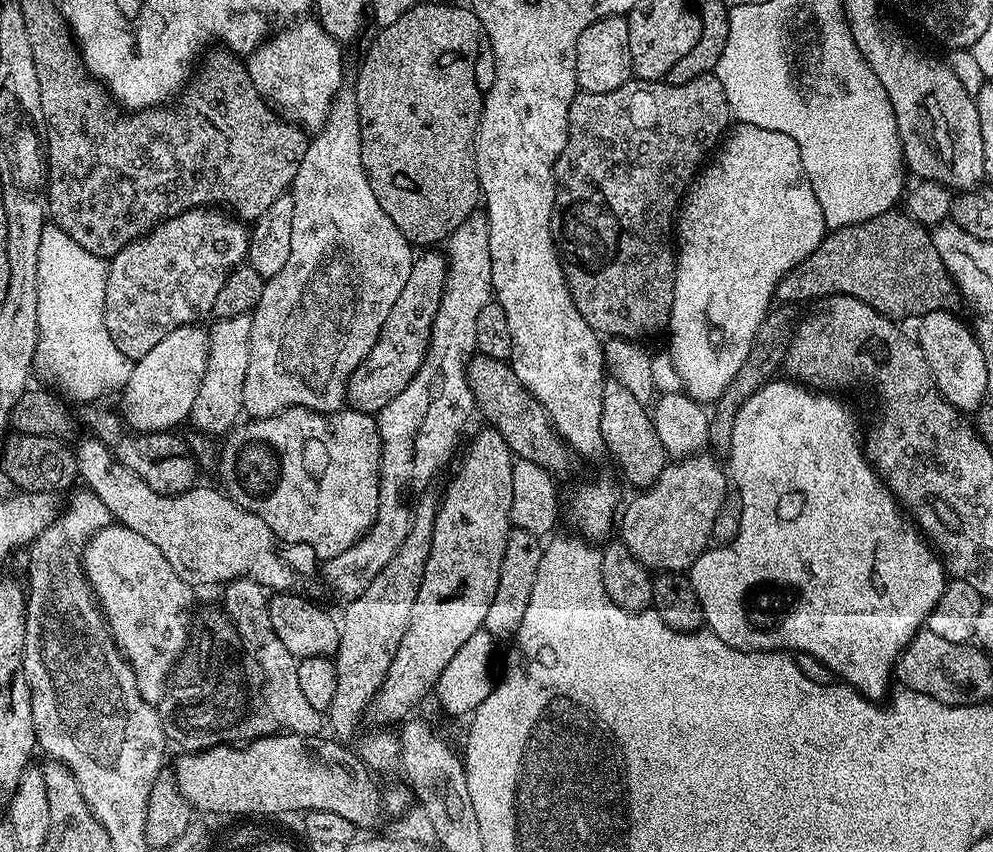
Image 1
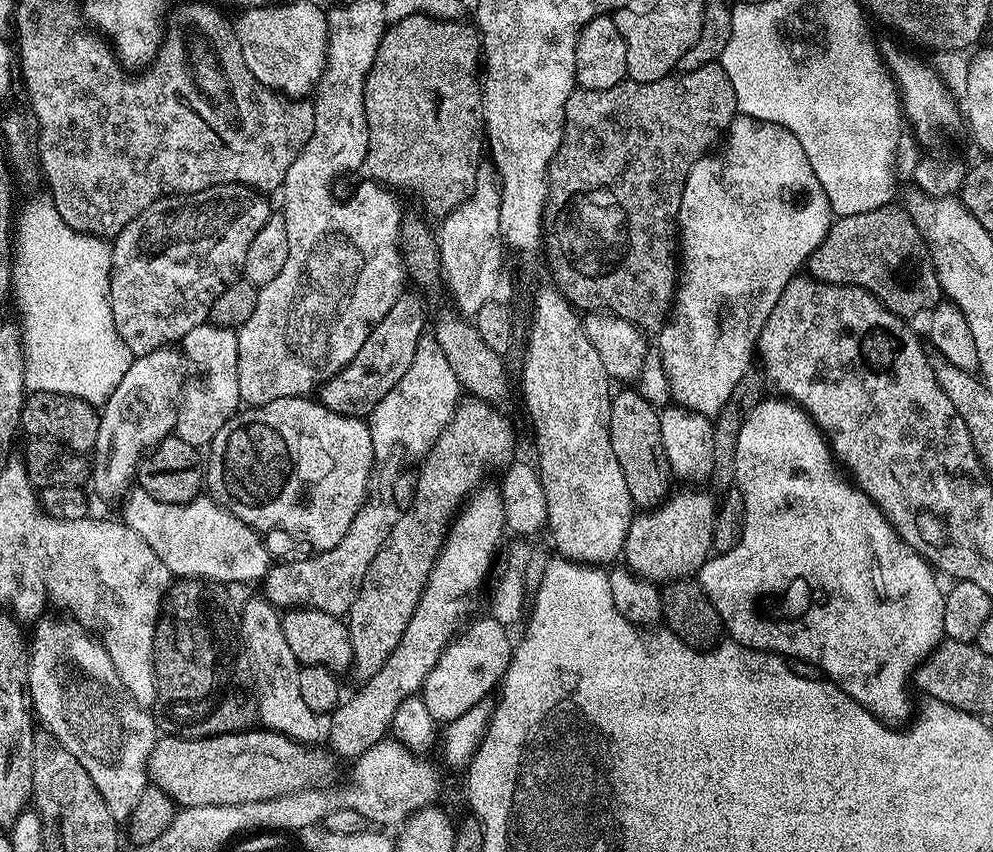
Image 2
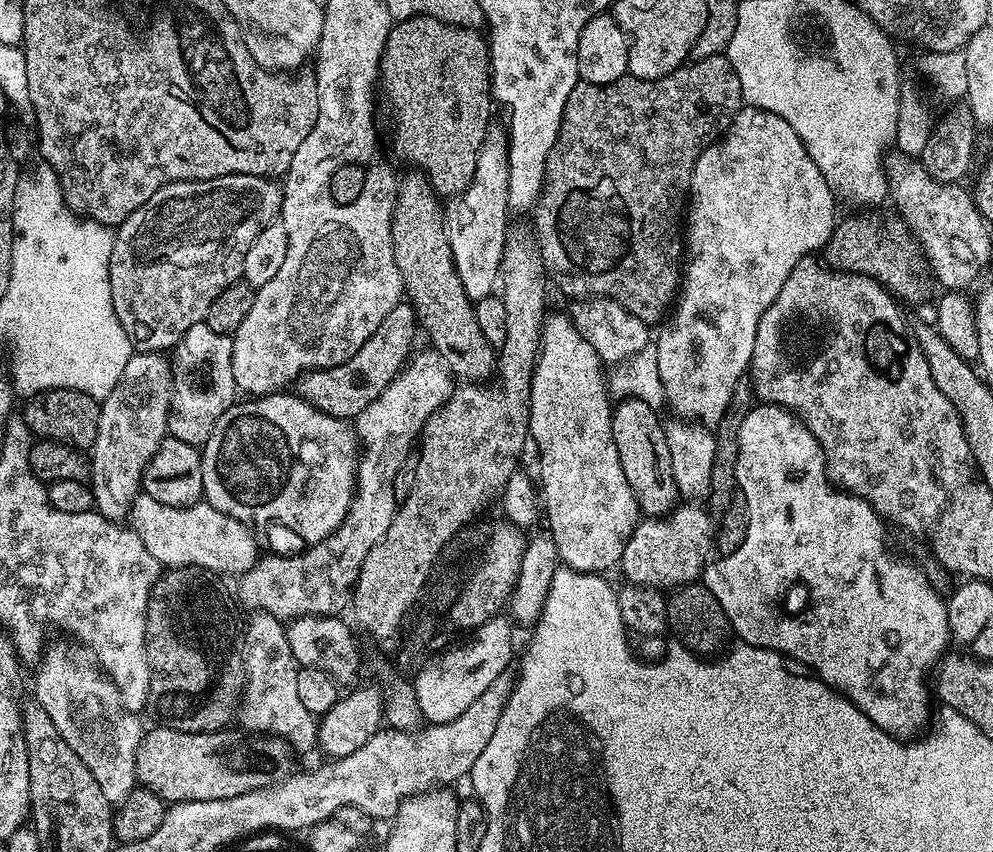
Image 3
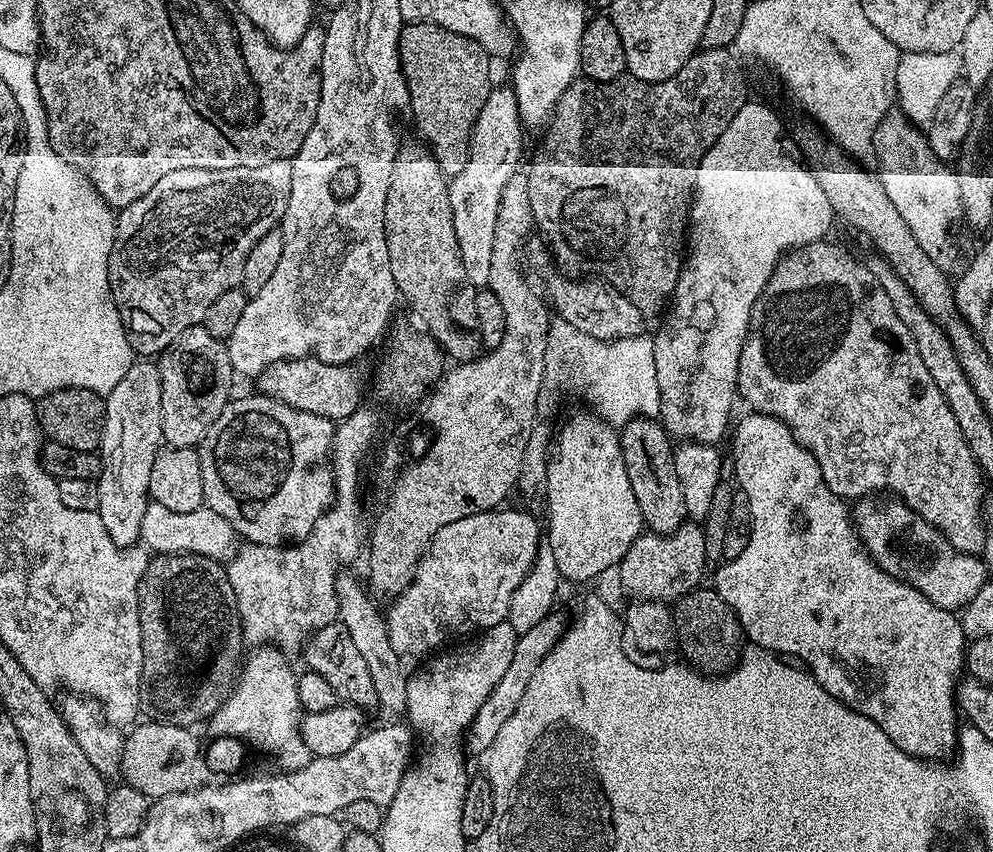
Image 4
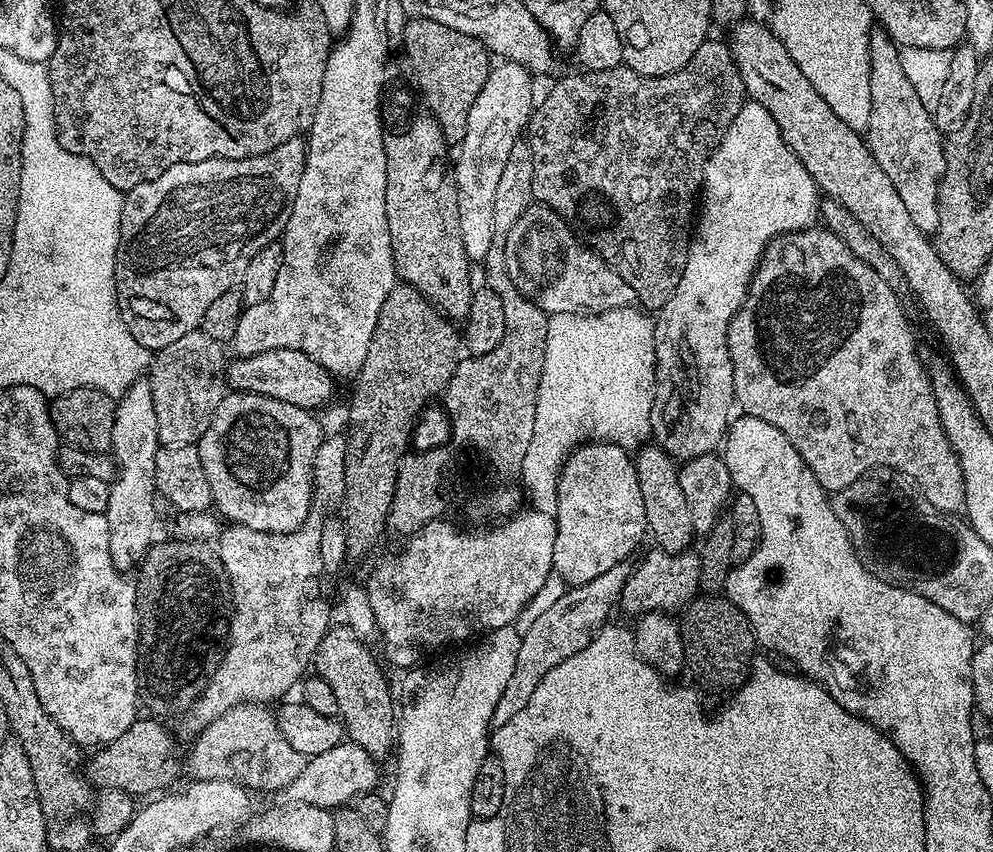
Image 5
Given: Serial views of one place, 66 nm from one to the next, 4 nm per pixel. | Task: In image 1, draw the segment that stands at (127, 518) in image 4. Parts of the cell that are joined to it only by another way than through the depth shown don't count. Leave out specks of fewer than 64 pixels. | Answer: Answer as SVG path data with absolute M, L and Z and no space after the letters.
M189 326L187 328L170 328L166 338L150 350L150 354L143 356L141 360L135 361L128 383L122 389L124 395L124 420L129 424L133 433L137 432L167 432L175 429L175 424L180 424L189 419L192 413L194 398L198 392L201 374L208 361L208 334L200 326Z

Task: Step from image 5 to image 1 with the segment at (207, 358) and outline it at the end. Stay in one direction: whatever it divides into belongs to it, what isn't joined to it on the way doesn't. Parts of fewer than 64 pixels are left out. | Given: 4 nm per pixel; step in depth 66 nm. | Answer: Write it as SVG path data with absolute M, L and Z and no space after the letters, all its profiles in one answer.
M247 315L232 317L229 320L217 319L213 324L213 328L207 329L208 361L204 366L198 392L194 398L190 424L196 427L197 433L216 438L216 435L219 437L227 433L241 419L239 416L242 416L244 407L242 386L246 382L246 362L250 356L252 317Z

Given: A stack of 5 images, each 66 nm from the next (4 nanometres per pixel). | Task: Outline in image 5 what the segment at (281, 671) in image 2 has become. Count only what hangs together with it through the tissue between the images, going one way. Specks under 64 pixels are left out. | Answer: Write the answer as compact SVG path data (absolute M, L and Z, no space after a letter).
M242 703L226 710L222 718L210 722L205 728L198 733L196 745L192 748L192 776L197 780L232 780L235 784L241 784L242 787L256 792L276 792L288 787L298 774L302 774L306 757L294 746L290 744L282 734L282 730L276 721L277 713L272 712L271 707L263 703L250 704Z

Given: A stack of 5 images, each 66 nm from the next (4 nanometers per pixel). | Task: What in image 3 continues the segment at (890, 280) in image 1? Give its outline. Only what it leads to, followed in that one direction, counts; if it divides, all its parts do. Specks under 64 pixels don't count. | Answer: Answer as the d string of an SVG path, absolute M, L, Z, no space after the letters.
M872 210L869 216L848 216L839 221L832 237L828 239L826 253L828 252L827 267L837 272L857 272L860 276L868 276L876 280L885 291L895 298L901 305L924 304L932 296L934 280L932 269L928 267L928 258L921 248L919 240L912 235L912 229L908 227L904 217L899 214L883 216L882 213Z

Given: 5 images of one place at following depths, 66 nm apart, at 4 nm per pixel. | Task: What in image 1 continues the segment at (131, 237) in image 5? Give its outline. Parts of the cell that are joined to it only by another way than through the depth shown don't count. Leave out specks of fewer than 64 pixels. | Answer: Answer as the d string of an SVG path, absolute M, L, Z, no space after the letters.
M197 206L186 212L161 219L148 235L127 244L116 256L111 257L106 278L106 302L104 321L114 346L130 361L141 360L170 328L187 328L195 325L199 316L208 316L214 306L214 298L226 283L228 275L245 263L248 255L249 229L227 211L212 206Z

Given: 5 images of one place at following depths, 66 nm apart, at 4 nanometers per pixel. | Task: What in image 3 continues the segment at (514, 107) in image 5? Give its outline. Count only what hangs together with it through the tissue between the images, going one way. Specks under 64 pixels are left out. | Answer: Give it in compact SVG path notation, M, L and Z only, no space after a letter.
M489 127L478 150L474 178L470 186L451 201L446 208L446 231L454 270L466 290L470 301L475 302L493 295L498 284L500 262L508 229L508 137L503 127Z

